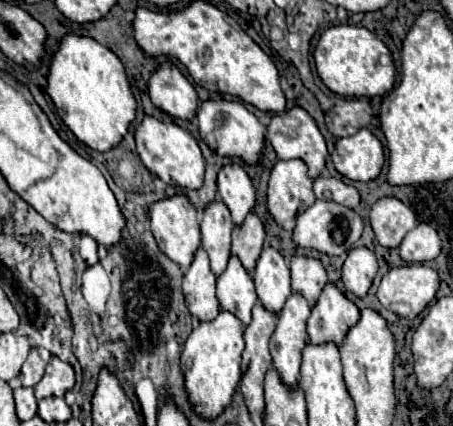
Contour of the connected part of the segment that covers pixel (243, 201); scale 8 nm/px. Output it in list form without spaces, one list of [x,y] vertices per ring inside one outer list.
[[[236,163],[224,165],[218,173],[218,193],[224,205],[230,209],[234,225],[240,225],[246,219],[246,215],[254,209],[254,185],[248,173]]]

